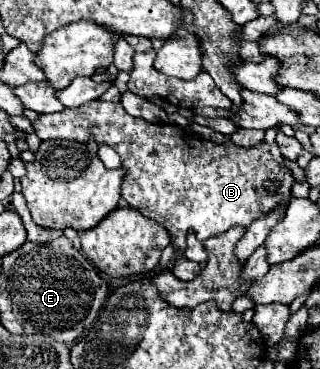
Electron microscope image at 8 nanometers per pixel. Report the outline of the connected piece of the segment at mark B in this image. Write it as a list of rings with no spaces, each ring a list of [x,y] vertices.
[[[91,101],[77,109],[39,115],[31,125],[41,141],[75,139],[87,143],[93,135],[99,145],[111,145],[127,171],[121,187],[123,197],[133,209],[169,231],[175,253],[183,253],[183,245],[187,245],[185,237],[190,231],[204,242],[225,233],[229,227],[249,227],[251,221],[291,199],[293,175],[283,165],[277,143],[259,143],[249,149],[237,147],[231,141],[217,145],[207,139],[183,135],[181,127],[169,123],[155,125],[135,119],[119,103],[107,101]]]

